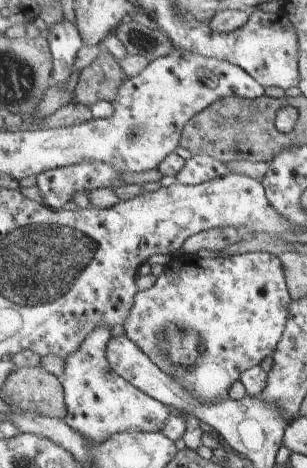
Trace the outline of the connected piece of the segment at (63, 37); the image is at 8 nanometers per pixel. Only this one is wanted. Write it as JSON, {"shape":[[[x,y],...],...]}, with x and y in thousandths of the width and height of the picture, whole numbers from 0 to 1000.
{"shape":[[[225,43],[192,47],[192,51],[176,53],[160,68],[153,81],[176,126],[169,177],[179,184],[212,184],[244,154],[244,150],[231,152],[231,147],[238,145],[238,137],[244,137],[251,111],[257,111],[264,100],[280,92],[254,60],[244,60],[244,51],[225,47]]]}

